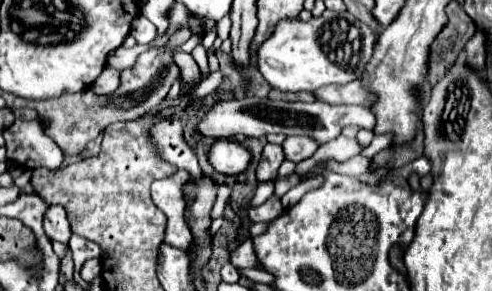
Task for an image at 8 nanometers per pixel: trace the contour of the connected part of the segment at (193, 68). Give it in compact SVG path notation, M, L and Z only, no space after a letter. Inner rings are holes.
M178 52L175 54L175 63L181 69L183 85L181 87L181 95L185 96L187 90L193 86L198 85L201 80L201 72L197 63L192 58L191 54L185 52Z

